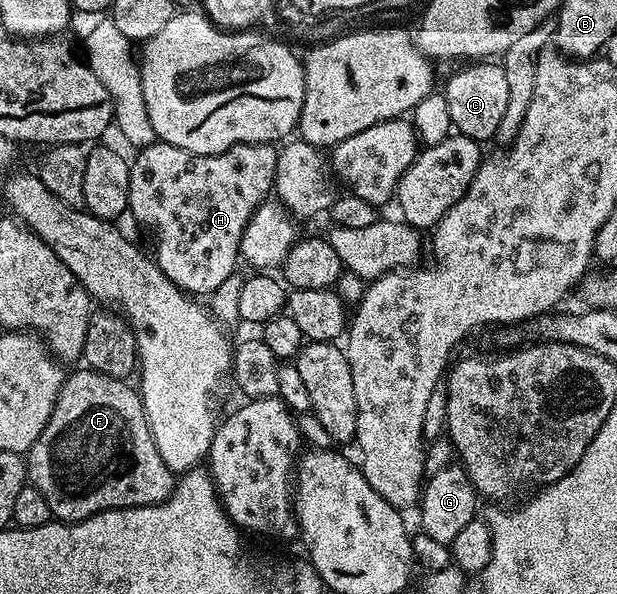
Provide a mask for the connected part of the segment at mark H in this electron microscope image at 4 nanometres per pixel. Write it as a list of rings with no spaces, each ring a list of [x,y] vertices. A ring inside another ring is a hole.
[[[155,140],[154,144],[143,145],[135,153],[138,154],[130,161],[128,213],[154,232],[152,253],[160,271],[164,271],[164,275],[168,275],[168,279],[172,279],[172,283],[176,283],[184,293],[216,292],[240,265],[244,231],[262,202],[271,196],[278,149],[270,143],[244,143],[205,157],[166,141]]]

